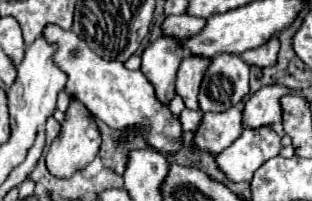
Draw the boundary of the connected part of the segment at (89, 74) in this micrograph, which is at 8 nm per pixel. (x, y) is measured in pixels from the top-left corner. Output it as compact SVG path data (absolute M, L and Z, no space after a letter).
M48 23L44 27L42 37L48 39L48 43L56 45L54 63L68 75L64 91L80 101L92 117L104 121L108 127L116 131L126 131L128 127L142 127L146 141L162 153L172 153L178 149L180 139L180 121L172 117L170 109L160 105L154 87L144 77L142 71L130 71L120 61L106 61L104 57L96 55L84 39L80 39L74 31L66 31L62 27L56 27Z

